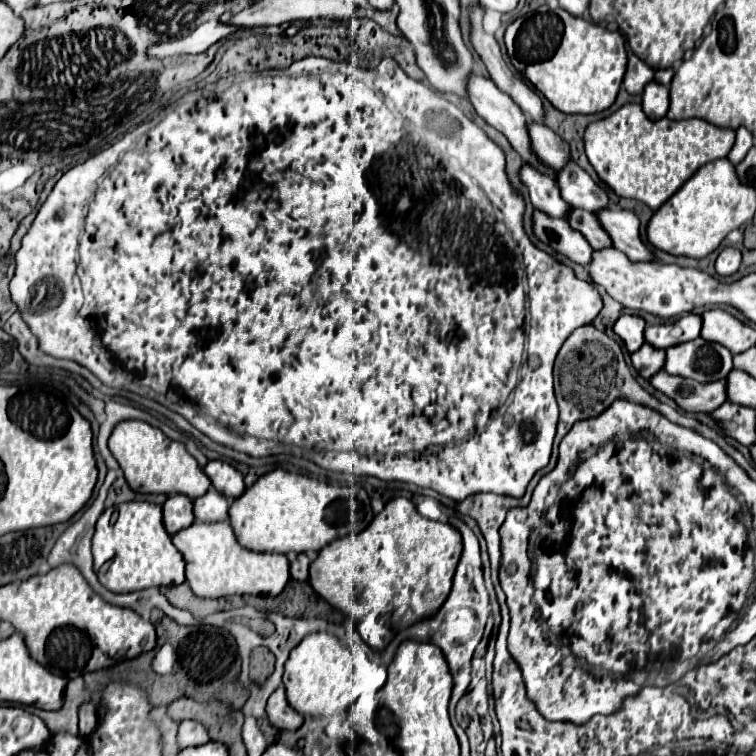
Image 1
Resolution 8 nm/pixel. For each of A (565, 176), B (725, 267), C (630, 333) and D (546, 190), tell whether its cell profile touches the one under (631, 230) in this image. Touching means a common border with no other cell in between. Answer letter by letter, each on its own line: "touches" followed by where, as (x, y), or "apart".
A: touches (605, 208)
B: apart
C: apart
D: apart

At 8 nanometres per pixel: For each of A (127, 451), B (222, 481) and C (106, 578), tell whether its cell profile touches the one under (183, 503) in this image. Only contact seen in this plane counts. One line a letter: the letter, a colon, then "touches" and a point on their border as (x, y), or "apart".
A: touches (184, 494)
B: apart
C: touches (163, 522)

